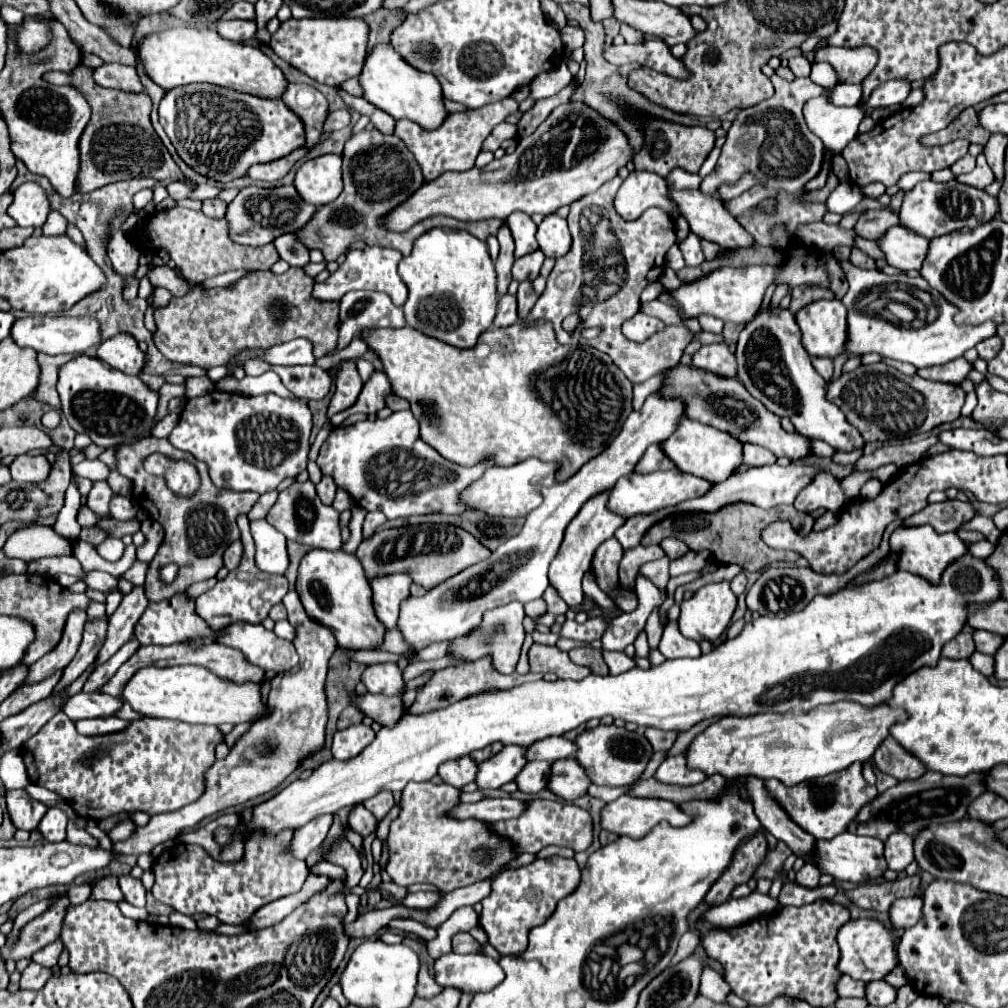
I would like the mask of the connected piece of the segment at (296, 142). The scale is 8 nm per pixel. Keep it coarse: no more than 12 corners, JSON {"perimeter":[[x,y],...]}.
{"perimeter":[[170,89],[160,125],[180,159],[230,183],[304,147],[282,99]]}

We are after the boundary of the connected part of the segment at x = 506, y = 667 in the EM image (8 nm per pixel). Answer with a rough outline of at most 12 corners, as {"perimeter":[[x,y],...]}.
{"perimeter":[[524,605],[484,613],[482,623],[448,645],[448,657],[492,659],[516,669],[524,643]]}

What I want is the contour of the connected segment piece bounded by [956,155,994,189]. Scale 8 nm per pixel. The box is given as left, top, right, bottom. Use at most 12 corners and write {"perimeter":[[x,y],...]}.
{"perimeter":[[978,155],[976,169],[956,177],[960,183],[984,189],[994,173],[984,155]]}

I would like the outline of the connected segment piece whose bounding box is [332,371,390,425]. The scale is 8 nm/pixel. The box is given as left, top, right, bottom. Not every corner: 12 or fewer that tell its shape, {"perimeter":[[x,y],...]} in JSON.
{"perimeter":[[374,371],[358,401],[332,415],[340,425],[352,413],[378,413],[386,407],[388,379]]}

